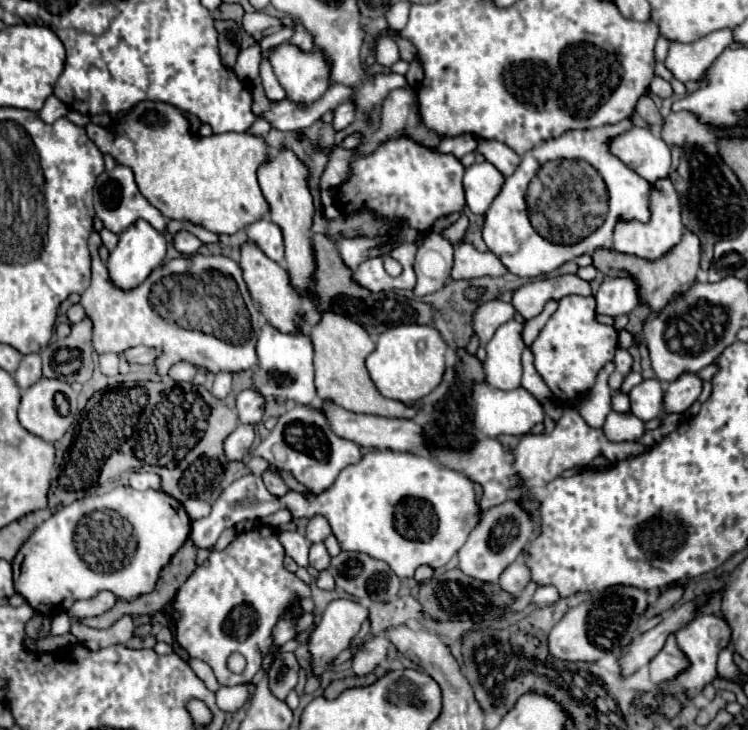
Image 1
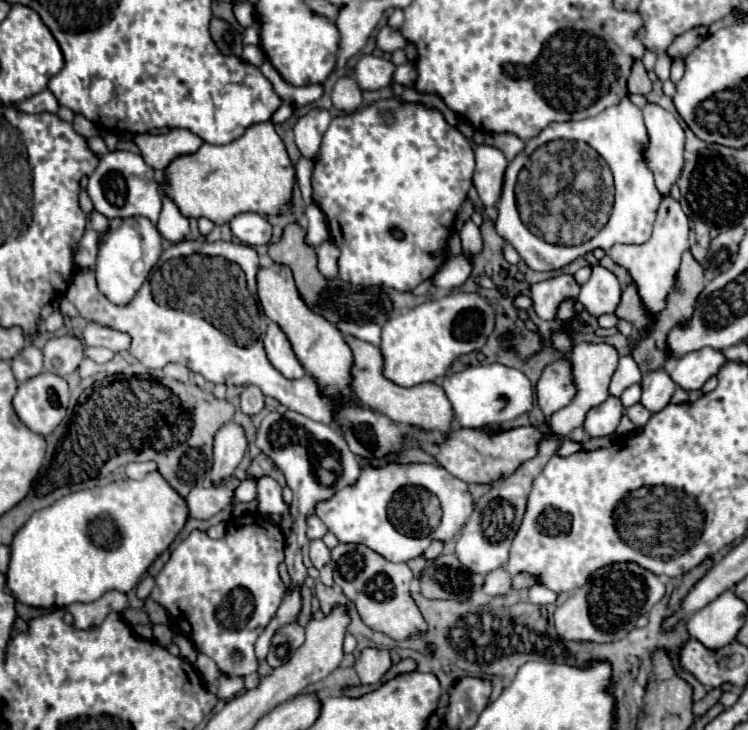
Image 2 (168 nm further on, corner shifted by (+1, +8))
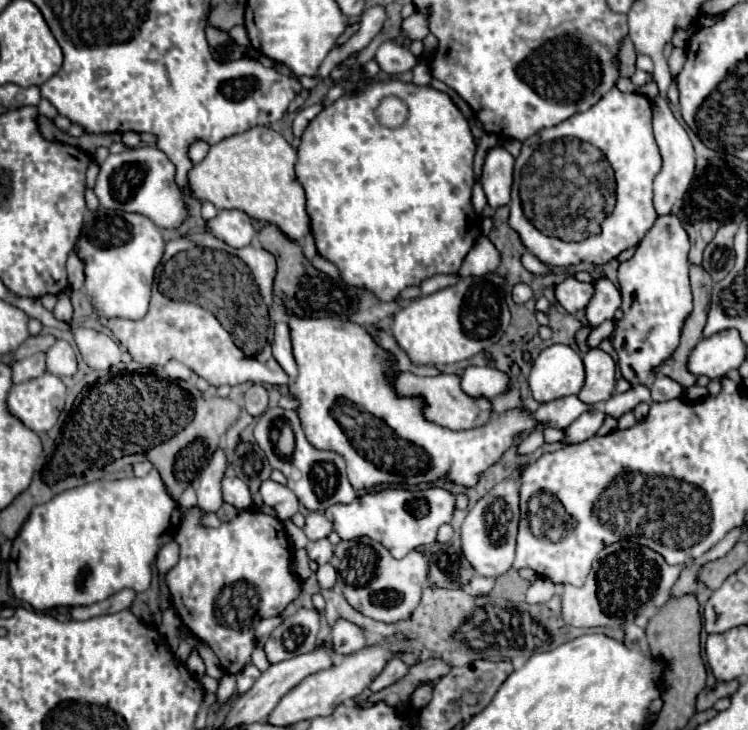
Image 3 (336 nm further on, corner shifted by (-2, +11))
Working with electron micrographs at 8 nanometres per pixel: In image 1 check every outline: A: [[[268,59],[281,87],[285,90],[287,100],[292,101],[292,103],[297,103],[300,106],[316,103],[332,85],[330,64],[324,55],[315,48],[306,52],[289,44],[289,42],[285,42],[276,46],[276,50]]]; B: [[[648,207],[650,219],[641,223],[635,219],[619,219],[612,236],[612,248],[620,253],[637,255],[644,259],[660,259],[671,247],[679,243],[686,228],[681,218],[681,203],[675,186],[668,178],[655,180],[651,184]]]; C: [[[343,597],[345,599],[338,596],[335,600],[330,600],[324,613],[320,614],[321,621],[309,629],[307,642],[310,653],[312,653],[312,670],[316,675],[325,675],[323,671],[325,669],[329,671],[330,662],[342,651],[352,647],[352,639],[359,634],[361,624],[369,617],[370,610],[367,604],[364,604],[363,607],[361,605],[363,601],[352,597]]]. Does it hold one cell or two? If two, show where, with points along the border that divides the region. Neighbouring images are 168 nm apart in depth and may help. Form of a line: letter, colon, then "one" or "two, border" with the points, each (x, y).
A: one
B: one
C: one

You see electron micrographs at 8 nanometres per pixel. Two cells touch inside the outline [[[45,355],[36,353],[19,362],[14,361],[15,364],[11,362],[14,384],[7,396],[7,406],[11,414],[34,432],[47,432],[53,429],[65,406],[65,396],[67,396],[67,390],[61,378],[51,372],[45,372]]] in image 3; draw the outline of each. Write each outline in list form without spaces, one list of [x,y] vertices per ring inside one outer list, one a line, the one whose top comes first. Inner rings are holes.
[[[32,354],[19,360],[19,362],[11,362],[13,372],[13,383],[26,382],[32,378],[37,378],[45,374],[45,355]]]
[[[51,372],[14,383],[7,396],[9,412],[19,418],[34,432],[47,432],[53,429],[63,406],[65,406],[65,384],[59,376]]]

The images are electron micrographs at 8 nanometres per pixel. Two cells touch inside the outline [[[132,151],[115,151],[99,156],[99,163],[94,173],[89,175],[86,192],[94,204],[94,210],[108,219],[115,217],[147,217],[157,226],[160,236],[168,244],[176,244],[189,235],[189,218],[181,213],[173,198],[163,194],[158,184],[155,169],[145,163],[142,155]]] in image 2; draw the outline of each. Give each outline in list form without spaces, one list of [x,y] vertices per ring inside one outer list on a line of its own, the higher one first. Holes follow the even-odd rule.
[[[115,151],[99,156],[94,173],[89,175],[86,192],[94,204],[94,210],[108,219],[115,217],[147,217],[157,226],[162,210],[163,192],[158,184],[155,169],[145,163],[142,155],[132,151]]]
[[[163,194],[162,210],[157,229],[160,236],[168,244],[176,244],[185,240],[190,232],[189,218],[181,213],[173,198],[168,194]]]

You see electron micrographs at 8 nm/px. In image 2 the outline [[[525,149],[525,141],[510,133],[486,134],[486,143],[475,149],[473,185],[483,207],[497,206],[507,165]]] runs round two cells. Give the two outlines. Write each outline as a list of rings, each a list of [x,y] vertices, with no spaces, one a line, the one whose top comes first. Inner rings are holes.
[[[510,133],[486,134],[486,143],[500,149],[509,162],[525,149],[525,141]]]
[[[489,144],[477,145],[473,185],[483,207],[497,206],[502,195],[505,172],[509,161],[502,151]]]

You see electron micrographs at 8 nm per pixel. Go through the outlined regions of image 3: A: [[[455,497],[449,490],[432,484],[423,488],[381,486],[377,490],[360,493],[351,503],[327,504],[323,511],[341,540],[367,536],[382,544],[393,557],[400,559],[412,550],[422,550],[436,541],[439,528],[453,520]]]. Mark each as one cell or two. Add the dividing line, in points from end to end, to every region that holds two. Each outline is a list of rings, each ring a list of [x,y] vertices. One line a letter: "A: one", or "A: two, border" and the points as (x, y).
A: one

